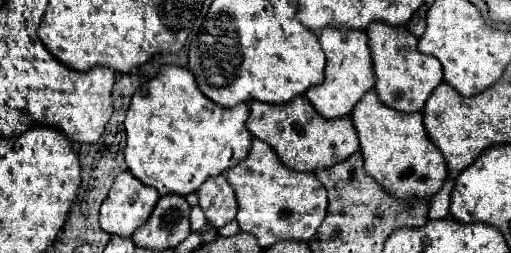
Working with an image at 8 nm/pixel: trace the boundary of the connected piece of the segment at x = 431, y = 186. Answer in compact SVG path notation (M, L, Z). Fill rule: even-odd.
M370 89L352 111L368 175L384 185L396 199L408 199L412 195L430 199L442 187L448 167L444 155L426 135L422 111L398 113L396 109L386 107L374 91L376 89Z

